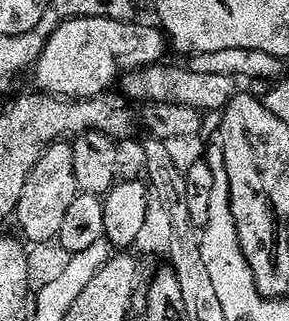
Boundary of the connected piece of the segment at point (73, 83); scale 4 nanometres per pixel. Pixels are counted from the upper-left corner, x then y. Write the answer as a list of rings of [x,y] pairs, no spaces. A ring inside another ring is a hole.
[[[78,17],[60,22],[38,52],[33,68],[34,86],[45,95],[62,96],[68,100],[92,99],[108,94],[110,87],[114,83],[116,86],[128,71],[158,64],[167,47],[169,51],[168,36],[158,26],[146,27],[139,22]]]

